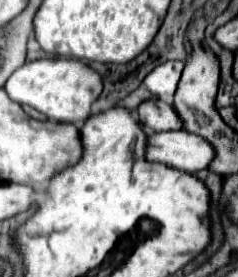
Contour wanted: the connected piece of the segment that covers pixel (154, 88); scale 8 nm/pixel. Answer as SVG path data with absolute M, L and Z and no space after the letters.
M171 60L171 62L165 62L165 64L159 64L145 80L143 84L147 86L147 90L165 100L165 102L171 102L175 90L177 90L177 82L181 78L181 72L183 72L183 62L181 60Z

